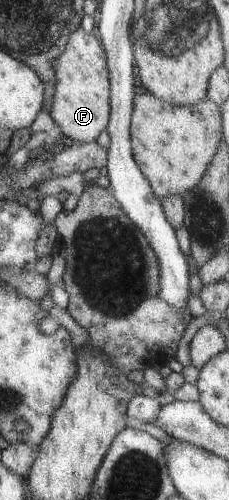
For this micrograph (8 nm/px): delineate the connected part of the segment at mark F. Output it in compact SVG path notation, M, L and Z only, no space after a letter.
M80 28L70 33L66 49L54 61L54 81L54 101L49 110L54 123L66 137L71 137L74 143L96 142L100 133L107 129L111 111L107 57L96 32L88 33Z

